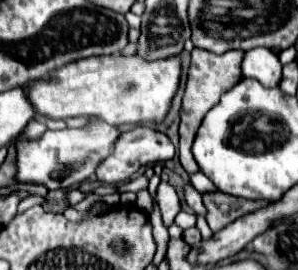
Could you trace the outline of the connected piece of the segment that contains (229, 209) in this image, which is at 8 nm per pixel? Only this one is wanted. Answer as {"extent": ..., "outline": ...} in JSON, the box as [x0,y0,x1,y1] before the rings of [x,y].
{"extent":[203,191,269,231],"outline":[[[221,191],[203,193],[203,203],[207,207],[207,223],[213,231],[219,231],[235,219],[269,205],[269,201],[247,201]]]}

